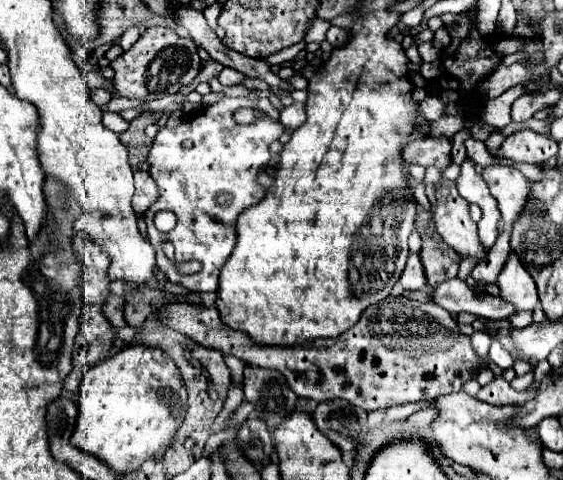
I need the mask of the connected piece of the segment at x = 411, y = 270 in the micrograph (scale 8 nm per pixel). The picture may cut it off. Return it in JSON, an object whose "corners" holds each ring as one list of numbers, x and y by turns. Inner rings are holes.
{"corners":[[410,254,406,268,402,270,402,276,398,280,398,284,404,290,422,290,426,286,426,274,424,274,424,266,420,262,418,254]]}

